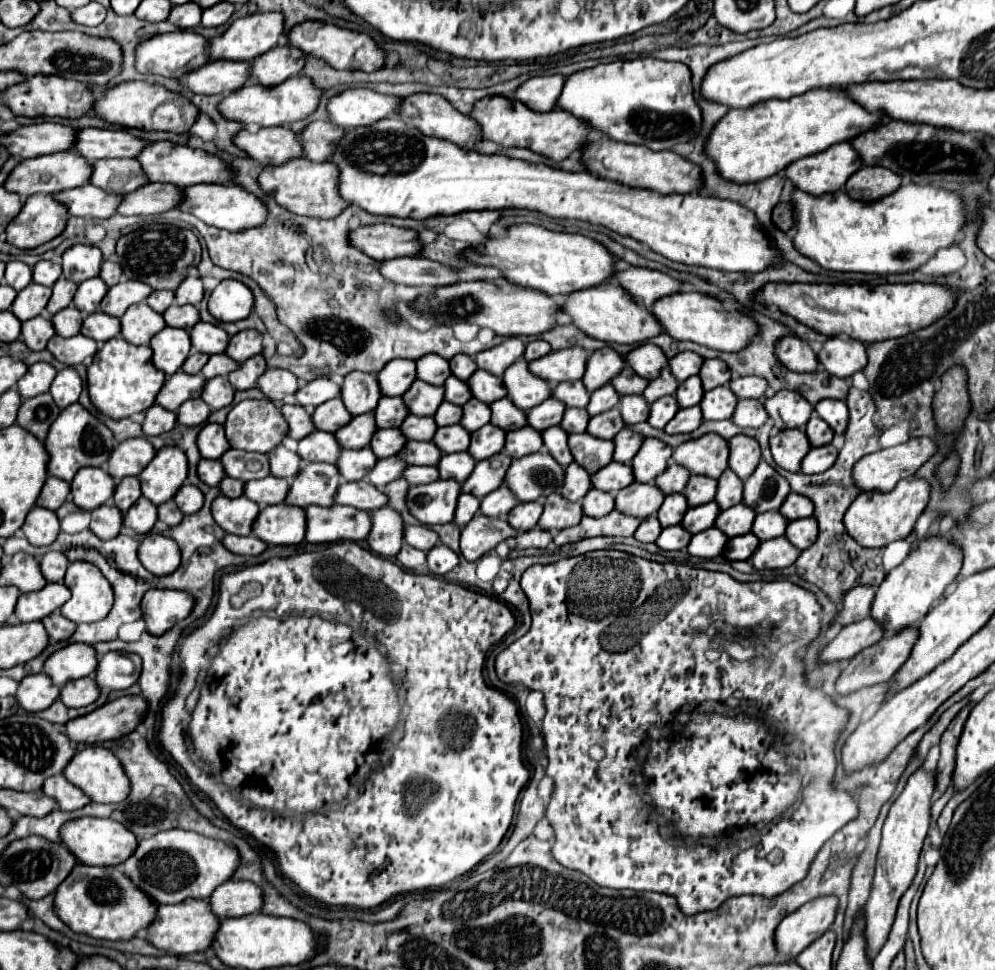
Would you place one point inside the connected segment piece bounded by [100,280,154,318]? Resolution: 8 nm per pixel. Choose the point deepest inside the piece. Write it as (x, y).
(119, 298)

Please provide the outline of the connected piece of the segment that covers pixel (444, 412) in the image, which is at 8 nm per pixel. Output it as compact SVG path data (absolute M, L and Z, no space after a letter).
M442 402L438 412L434 414L434 420L438 426L450 426L450 424L458 424L462 418L462 406L450 404L450 402Z

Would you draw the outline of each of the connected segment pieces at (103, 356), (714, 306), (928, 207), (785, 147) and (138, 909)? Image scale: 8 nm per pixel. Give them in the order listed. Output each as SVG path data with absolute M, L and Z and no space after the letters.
M112 338L96 352L88 368L88 392L92 404L110 418L130 418L132 414L148 410L164 386L166 374L152 364L150 346L130 346L124 338Z
M680 292L674 296L660 298L652 306L652 312L662 322L664 332L670 334L672 338L692 340L696 344L702 344L720 352L744 350L752 342L752 338L758 336L760 332L760 326L756 324L752 316L738 310L726 310L718 298L702 294L702 292Z
M904 184L894 194L874 202L852 200L844 190L838 190L834 194L824 194L824 196L810 196L802 190L796 190L792 196L792 204L796 214L794 246L804 256L816 260L826 270L864 272L864 274L878 274L878 276L918 270L940 248L948 248L956 244L968 220L962 198L946 188L938 188L932 184Z
M842 86L814 88L798 98L766 100L750 108L730 110L714 128L706 154L716 162L722 178L732 182L758 182L770 178L792 162L822 152L838 142L850 142L868 126L886 122L884 112L868 112L852 100Z
M78 864L70 878L66 878L58 890L54 892L54 910L60 916L60 920L70 926L70 930L86 934L90 938L98 940L130 940L140 930L148 928L150 922L154 922L158 904L142 890L126 878L126 874L118 872L114 866L86 866Z

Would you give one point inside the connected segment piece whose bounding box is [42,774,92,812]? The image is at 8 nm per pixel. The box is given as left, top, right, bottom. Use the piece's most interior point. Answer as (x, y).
(70, 797)

